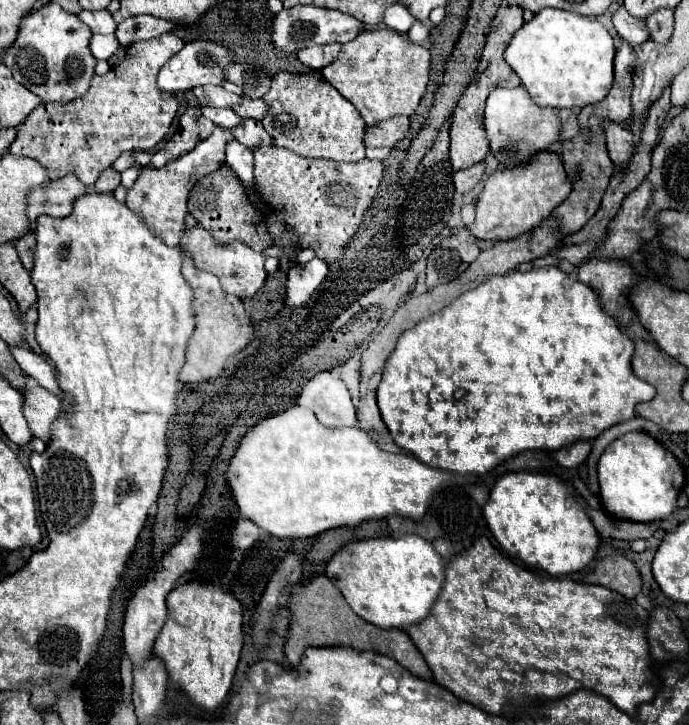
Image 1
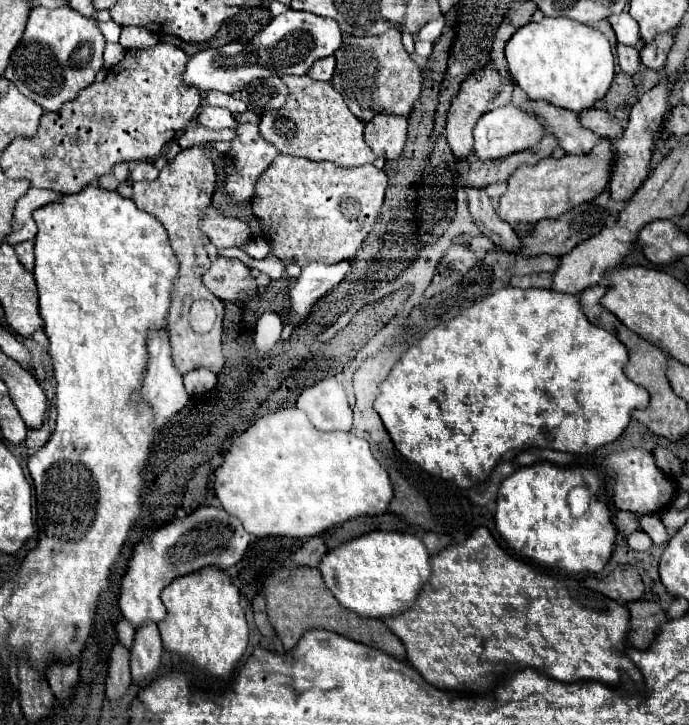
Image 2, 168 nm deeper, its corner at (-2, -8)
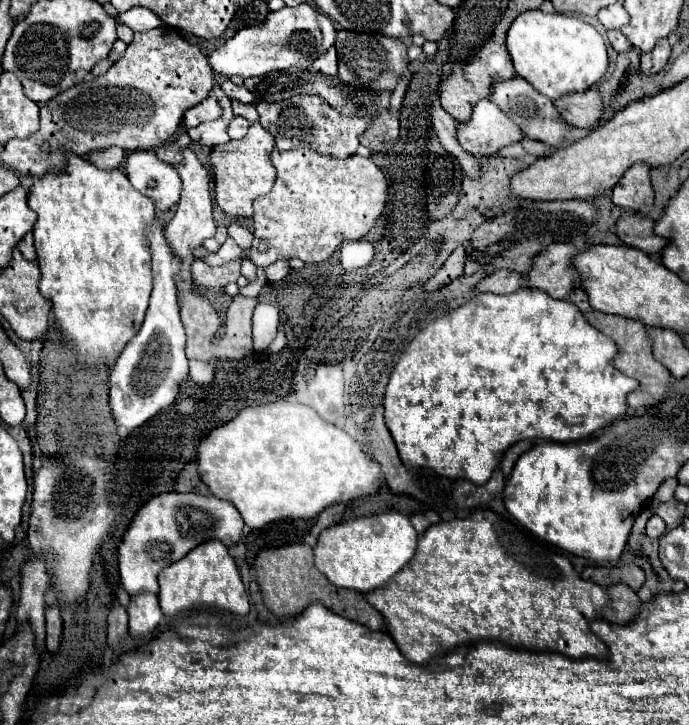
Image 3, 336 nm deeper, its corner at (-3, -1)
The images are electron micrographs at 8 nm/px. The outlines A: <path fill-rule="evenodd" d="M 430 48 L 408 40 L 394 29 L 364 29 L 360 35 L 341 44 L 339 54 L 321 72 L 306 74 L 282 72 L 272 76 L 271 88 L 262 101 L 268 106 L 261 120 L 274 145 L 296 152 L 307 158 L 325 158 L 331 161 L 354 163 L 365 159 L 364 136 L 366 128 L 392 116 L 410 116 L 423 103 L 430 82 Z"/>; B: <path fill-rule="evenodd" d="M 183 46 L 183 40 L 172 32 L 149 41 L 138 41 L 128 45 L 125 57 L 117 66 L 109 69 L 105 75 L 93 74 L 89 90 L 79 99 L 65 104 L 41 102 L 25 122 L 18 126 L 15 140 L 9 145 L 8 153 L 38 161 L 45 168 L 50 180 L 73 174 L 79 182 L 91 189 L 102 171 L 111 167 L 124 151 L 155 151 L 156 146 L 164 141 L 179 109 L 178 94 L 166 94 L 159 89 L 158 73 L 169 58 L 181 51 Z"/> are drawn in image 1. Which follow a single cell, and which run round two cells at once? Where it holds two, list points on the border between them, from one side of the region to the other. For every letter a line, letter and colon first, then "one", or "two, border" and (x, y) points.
A: two, border (321, 72), (356, 108), (366, 127)
B: one

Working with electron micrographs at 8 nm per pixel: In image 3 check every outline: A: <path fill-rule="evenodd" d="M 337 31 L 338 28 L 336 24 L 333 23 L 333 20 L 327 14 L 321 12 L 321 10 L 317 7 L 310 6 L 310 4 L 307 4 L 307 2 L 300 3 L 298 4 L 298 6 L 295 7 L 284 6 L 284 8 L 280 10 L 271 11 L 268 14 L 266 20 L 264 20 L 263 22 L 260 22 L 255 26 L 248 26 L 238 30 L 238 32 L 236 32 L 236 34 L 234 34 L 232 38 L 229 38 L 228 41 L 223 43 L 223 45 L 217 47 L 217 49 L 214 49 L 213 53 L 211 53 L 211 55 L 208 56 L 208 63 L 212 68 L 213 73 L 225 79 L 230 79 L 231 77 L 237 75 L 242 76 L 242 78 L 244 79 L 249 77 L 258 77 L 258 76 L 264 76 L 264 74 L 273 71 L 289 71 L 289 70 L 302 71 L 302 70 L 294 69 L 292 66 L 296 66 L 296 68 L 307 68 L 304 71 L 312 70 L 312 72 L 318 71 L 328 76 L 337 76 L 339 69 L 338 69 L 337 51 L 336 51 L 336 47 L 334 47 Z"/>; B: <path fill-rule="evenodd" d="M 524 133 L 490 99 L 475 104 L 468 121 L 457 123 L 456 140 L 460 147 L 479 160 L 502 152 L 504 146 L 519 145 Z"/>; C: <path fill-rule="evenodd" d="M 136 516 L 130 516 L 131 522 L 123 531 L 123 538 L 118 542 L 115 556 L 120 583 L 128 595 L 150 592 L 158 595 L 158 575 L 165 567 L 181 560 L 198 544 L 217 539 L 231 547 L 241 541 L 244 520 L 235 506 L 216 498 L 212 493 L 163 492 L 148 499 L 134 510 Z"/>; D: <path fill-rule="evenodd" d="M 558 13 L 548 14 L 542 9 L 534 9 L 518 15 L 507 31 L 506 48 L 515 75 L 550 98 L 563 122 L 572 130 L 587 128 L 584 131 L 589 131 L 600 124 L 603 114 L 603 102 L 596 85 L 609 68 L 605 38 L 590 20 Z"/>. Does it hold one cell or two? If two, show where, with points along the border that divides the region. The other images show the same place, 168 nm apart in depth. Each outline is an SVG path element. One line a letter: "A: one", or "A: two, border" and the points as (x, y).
A: two, border (333, 47), (331, 46), (312, 61), (312, 69)
B: one
C: one
D: two, border (595, 86), (588, 87), (582, 91), (560, 95), (552, 100)

